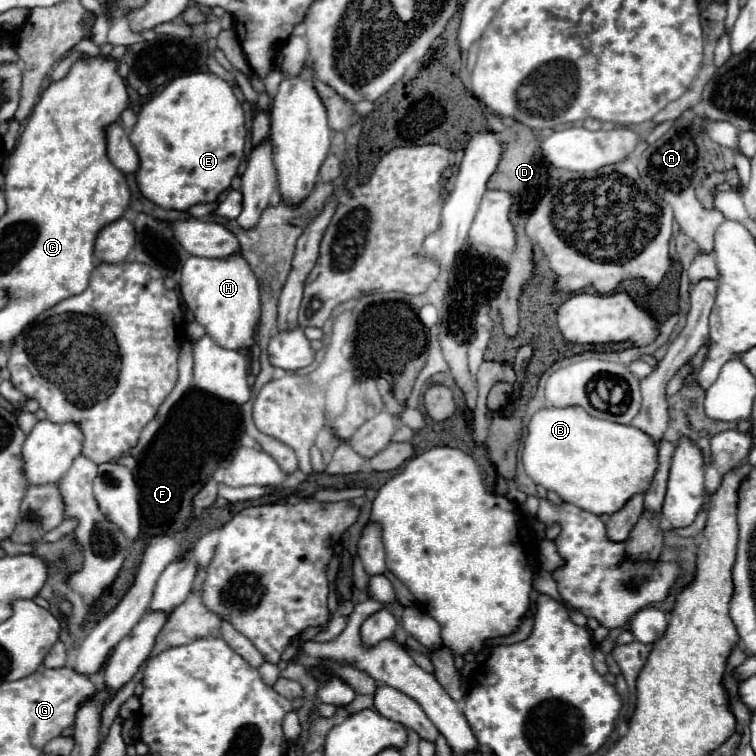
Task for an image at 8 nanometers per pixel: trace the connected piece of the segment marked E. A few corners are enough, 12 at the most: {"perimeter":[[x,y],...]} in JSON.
{"perimeter":[[178,76],[107,154],[169,210],[215,202],[246,137],[231,86]]}

